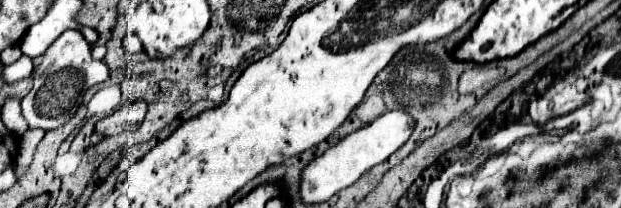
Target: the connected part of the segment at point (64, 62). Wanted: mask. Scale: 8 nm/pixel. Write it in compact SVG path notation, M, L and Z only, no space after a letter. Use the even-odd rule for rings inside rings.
M65 30L41 56L41 62L35 66L31 74L33 88L21 100L21 112L27 122L27 130L39 128L43 132L49 132L65 126L77 112L77 106L81 106L85 90L105 82L109 74L109 66L91 56L91 46L79 34L79 30Z

